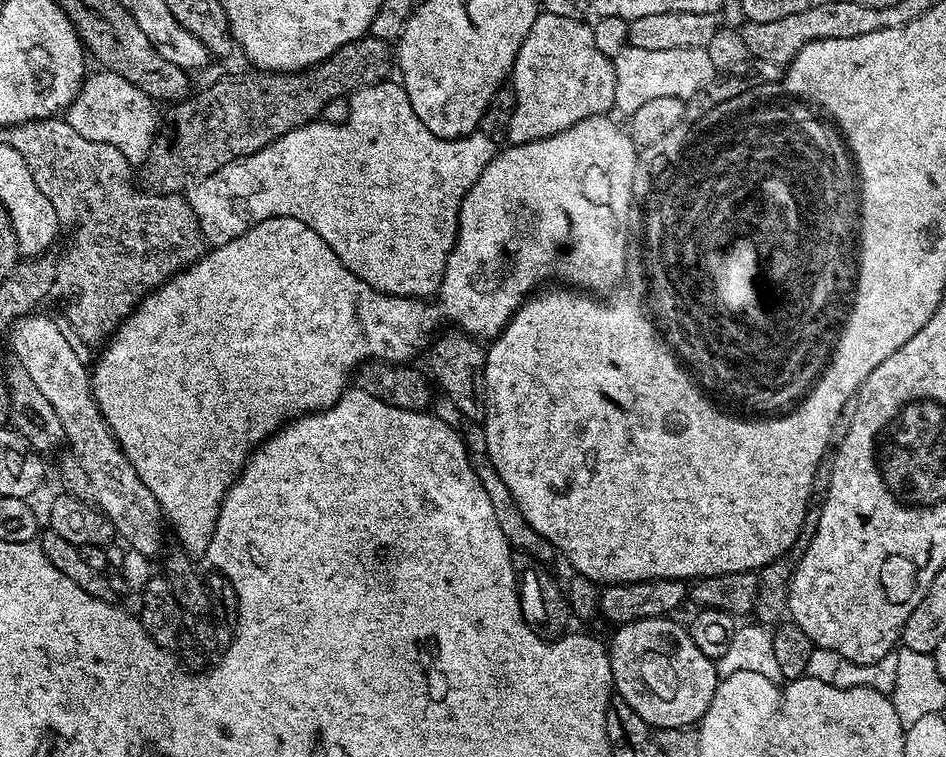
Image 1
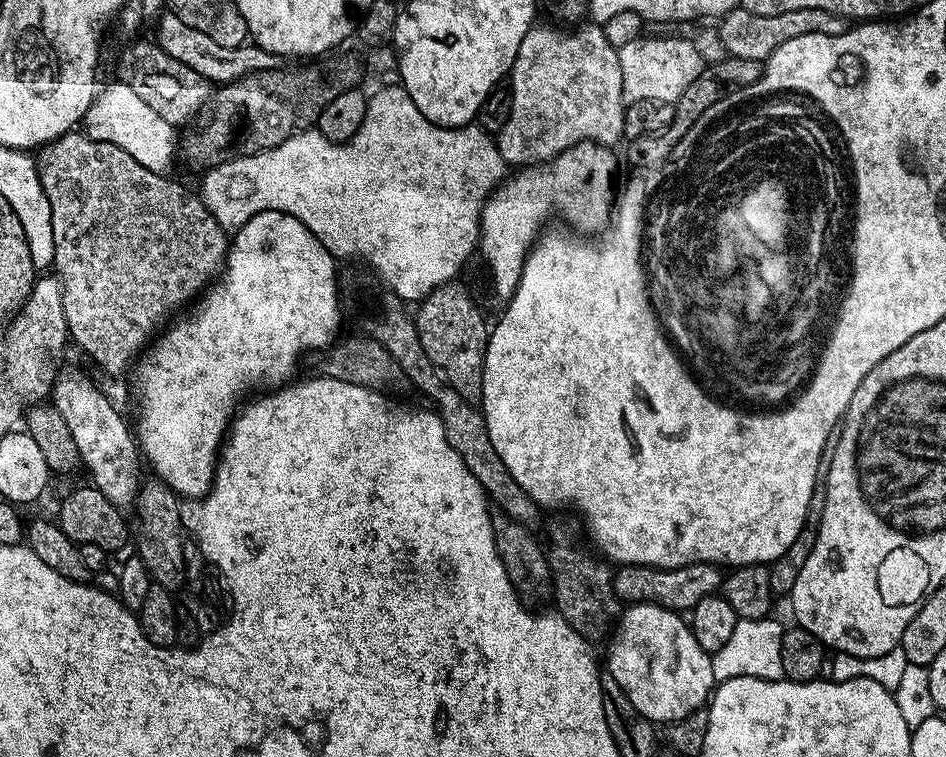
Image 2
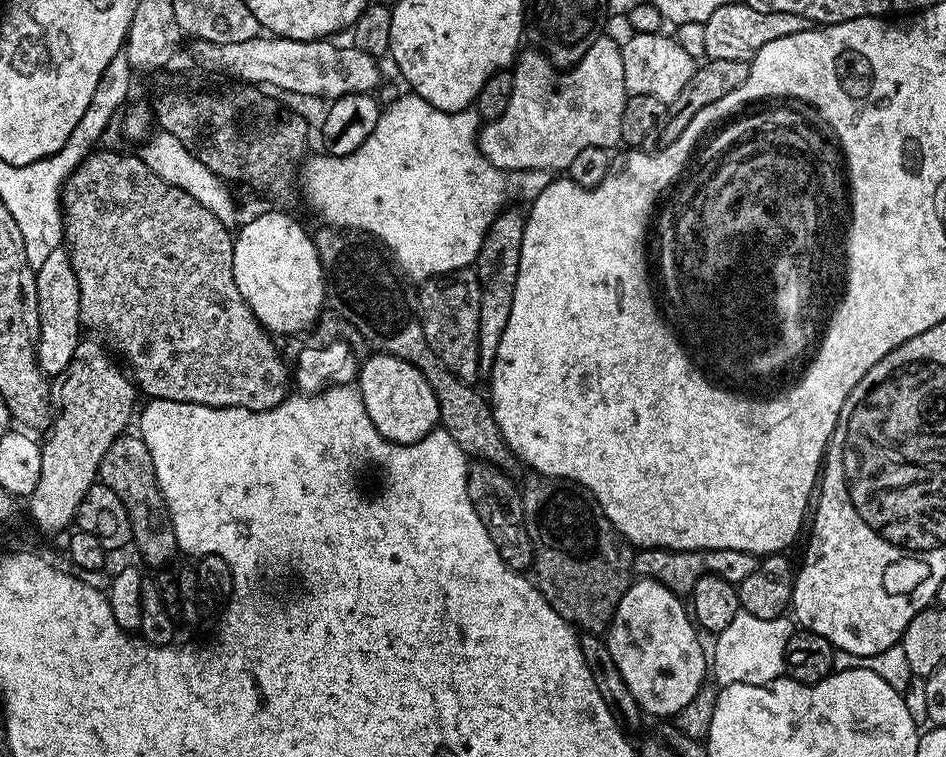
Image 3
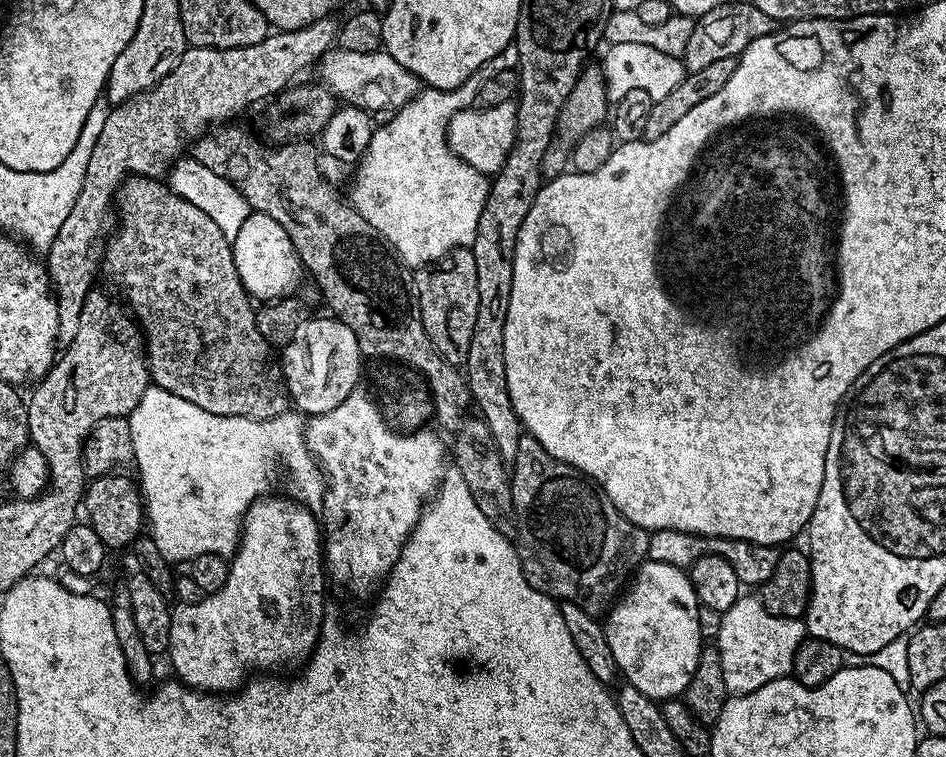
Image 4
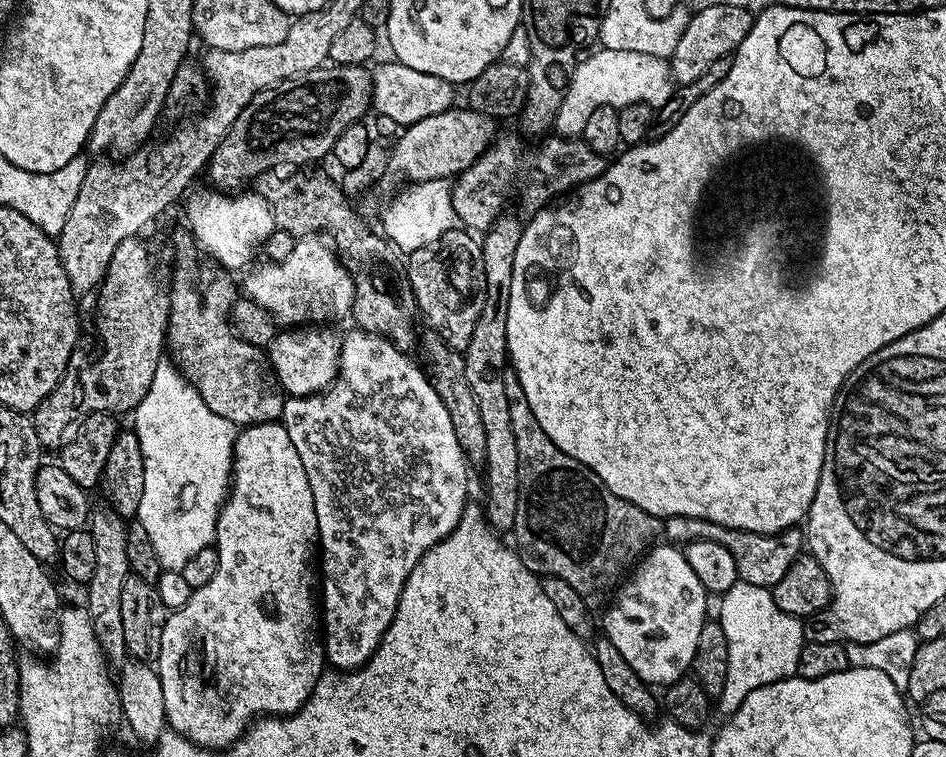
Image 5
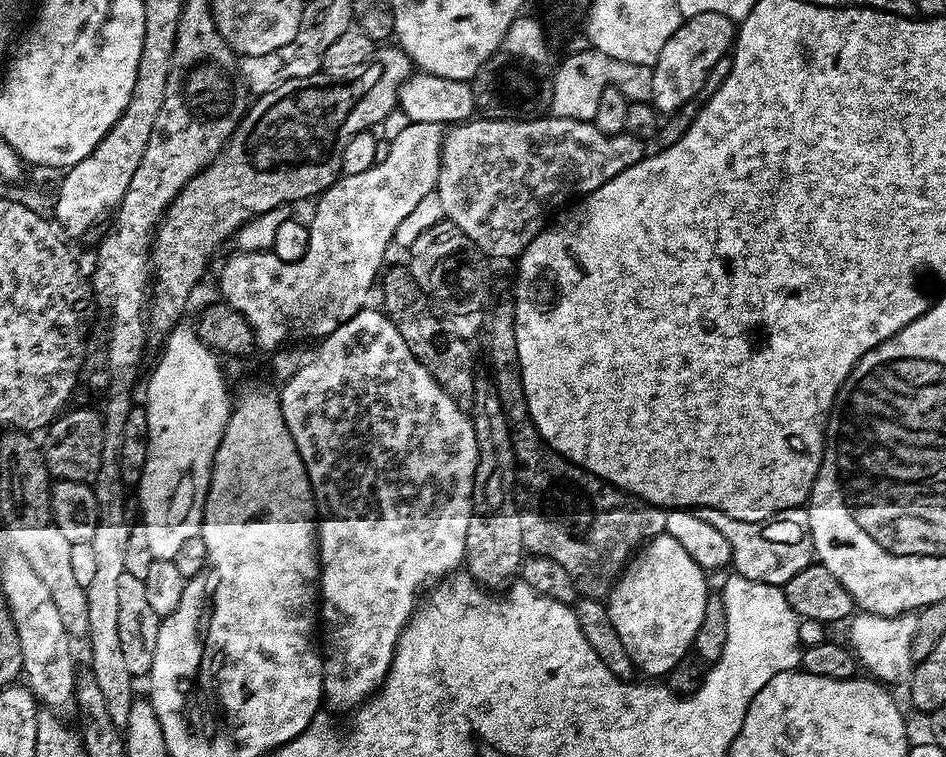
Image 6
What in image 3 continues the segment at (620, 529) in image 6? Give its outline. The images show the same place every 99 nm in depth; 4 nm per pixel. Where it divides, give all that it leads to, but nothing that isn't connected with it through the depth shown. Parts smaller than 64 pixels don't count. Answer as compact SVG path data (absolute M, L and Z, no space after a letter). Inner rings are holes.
M532 474L529 475L529 477L529 480L526 481L525 484L522 484L520 501L522 502L522 510L524 511L526 530L530 534L530 542L532 543L532 566L530 572L534 577L534 583L536 587L540 589L540 593L546 598L546 602L550 602L550 606L554 610L558 610L558 614L561 618L568 621L573 628L584 634L603 633L612 622L612 615L616 612L616 607L622 598L622 594L626 594L628 585L631 584L634 579L634 573L632 571L633 545L629 544L628 541L617 532L616 527L610 522L610 518L606 518L606 514L601 510L600 503L598 503L581 484L575 484L572 480L559 480L557 476Z

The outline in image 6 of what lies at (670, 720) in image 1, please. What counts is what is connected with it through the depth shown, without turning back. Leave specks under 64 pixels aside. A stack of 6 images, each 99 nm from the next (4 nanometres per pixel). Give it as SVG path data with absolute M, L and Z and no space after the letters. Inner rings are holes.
M665 534L647 541L628 561L619 580L612 585L606 597L610 622L614 622L614 630L618 630L618 638L622 638L622 646L626 646L626 654L630 654L633 665L648 675L645 677L667 677L668 672L693 651L698 626L702 626L702 614L706 611L710 595L707 579L709 577L704 569L694 562L694 558L690 558L690 554L686 554L686 549Z

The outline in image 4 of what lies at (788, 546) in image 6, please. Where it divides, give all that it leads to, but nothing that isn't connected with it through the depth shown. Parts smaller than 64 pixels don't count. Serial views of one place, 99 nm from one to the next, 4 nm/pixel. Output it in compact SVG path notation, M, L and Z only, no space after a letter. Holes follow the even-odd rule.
M658 530L649 535L647 559L654 562L666 562L666 566L687 570L703 556L726 558L734 574L738 574L741 585L759 586L766 582L766 578L770 578L770 574L774 574L774 566L778 566L780 554L781 549L770 544L755 544L745 540L718 538L717 536L699 536L682 530Z

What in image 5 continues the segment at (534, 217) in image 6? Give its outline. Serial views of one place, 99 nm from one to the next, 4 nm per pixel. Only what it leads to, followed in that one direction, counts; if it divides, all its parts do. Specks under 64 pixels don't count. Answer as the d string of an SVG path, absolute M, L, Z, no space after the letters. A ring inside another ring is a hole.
M552 134L533 143L536 144L533 148L527 148L523 144L525 141L519 135L516 136L497 135L492 145L480 155L478 162L474 162L474 166L455 177L452 184L452 205L456 218L465 229L473 233L487 232L488 227L500 219L507 209L504 207L511 196L520 199L525 213L539 212L557 198L579 188L581 184L598 178L606 167L605 157L590 150L583 139Z

